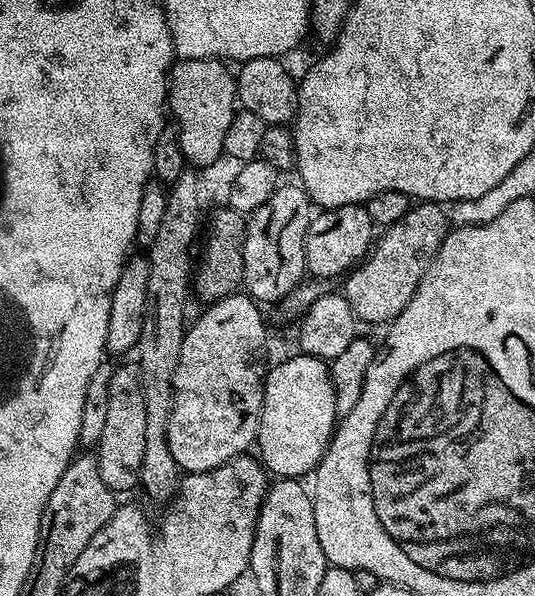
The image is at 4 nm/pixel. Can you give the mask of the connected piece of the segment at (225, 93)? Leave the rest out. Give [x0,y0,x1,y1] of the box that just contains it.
[167,59,239,170]

